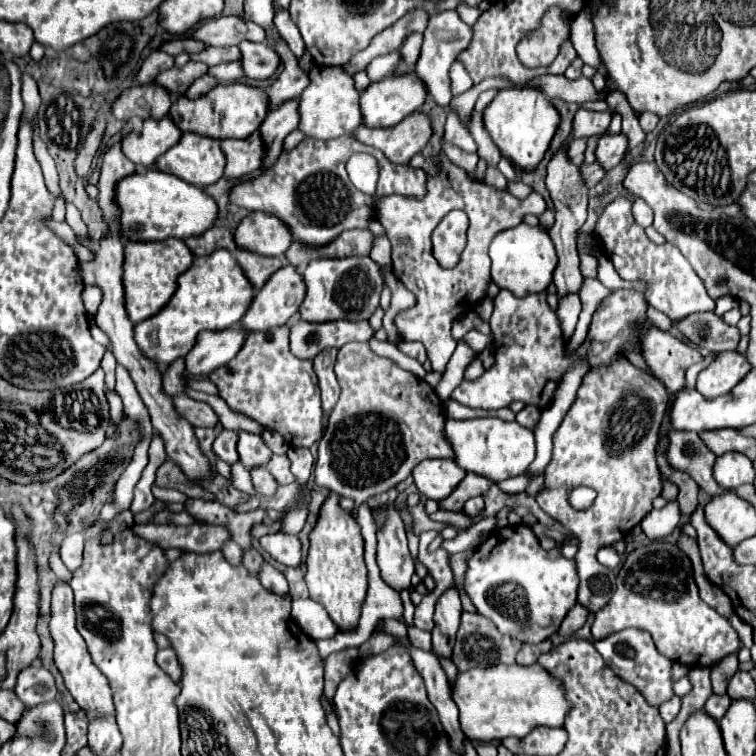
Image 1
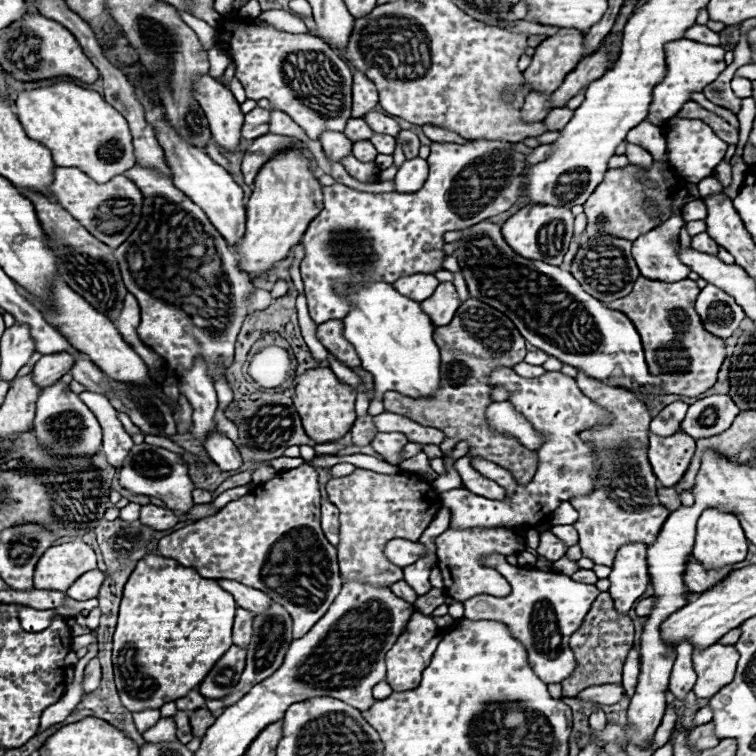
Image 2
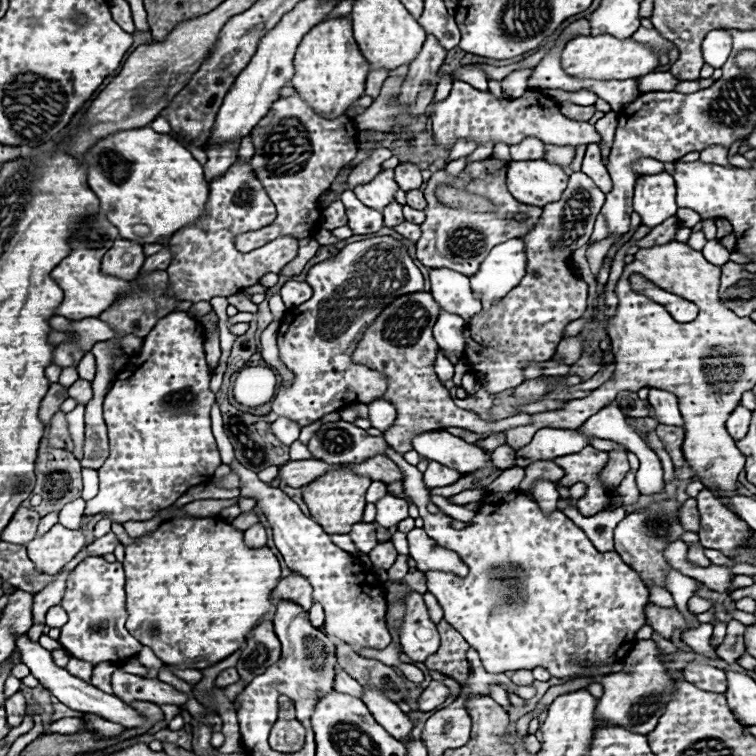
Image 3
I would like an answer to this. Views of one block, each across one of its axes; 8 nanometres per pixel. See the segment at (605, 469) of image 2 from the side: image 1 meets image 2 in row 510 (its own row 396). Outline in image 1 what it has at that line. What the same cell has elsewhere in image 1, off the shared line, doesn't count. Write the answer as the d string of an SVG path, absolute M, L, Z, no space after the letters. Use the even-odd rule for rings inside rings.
M618 354L616 360L608 366L592 368L578 390L576 402L566 412L562 424L554 432L554 448L550 464L546 466L546 492L538 494L536 500L542 506L546 514L556 518L564 524L564 528L580 538L576 564L580 574L580 590L578 590L578 604L588 608L588 612L598 612L602 606L606 606L616 592L616 574L608 568L604 568L596 560L596 552L604 544L614 544L616 540L622 540L632 532L632 528L642 522L642 518L652 510L652 500L660 496L662 482L660 482L660 470L656 466L656 442L660 434L660 422L664 418L668 406L668 394L666 386L652 374L648 374L642 368L636 368L624 354ZM574 486L588 486L598 492L594 504L588 510L574 510L566 494Z

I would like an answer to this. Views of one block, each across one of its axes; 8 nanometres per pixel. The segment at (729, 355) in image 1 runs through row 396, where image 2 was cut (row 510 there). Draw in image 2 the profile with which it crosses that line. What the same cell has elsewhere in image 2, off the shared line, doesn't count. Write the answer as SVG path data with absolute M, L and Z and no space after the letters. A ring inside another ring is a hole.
M708 508L696 524L694 558L702 566L730 566L746 558L748 540L734 514Z

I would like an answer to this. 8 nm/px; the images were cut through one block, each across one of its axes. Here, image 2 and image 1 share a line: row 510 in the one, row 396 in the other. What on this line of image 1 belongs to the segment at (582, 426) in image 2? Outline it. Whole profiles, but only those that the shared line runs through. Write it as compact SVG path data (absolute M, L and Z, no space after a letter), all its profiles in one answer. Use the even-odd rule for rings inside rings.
M500 290L494 298L494 312L488 324L494 334L492 350L496 362L480 378L462 380L460 386L452 392L452 398L464 406L482 410L498 410L510 406L510 402L516 400L540 406L544 410L552 402L564 372L580 356L564 356L566 342L560 334L560 322L556 318L556 312L548 306L544 292L516 298L508 290Z

